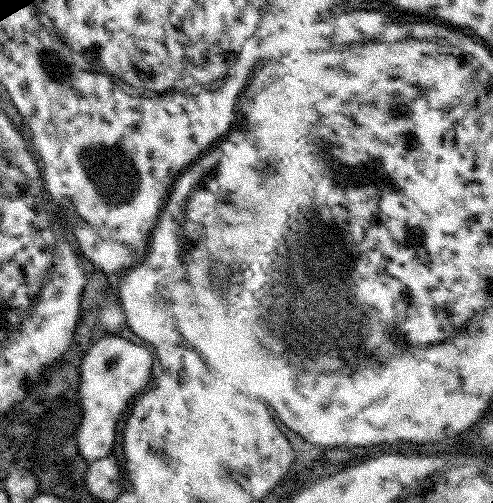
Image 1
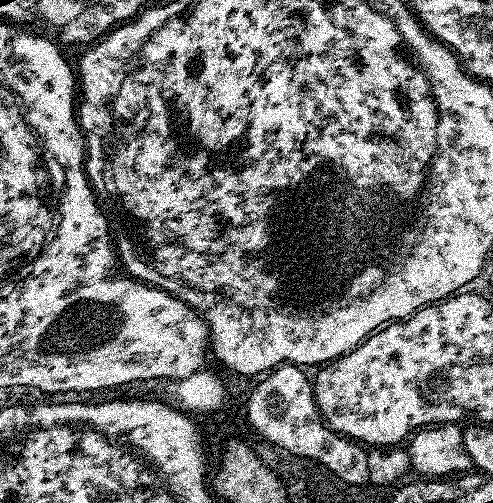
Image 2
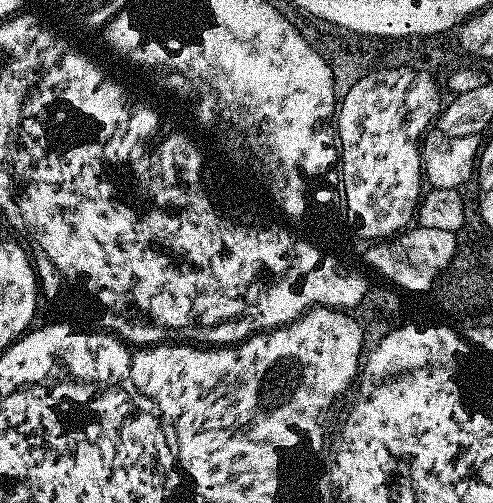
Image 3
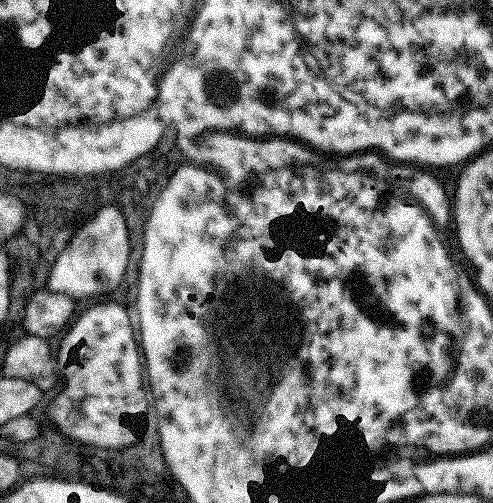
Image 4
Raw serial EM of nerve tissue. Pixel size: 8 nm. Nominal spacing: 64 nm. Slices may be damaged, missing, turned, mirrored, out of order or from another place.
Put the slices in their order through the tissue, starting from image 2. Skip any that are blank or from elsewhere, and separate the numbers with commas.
2, 1, 3, 4

